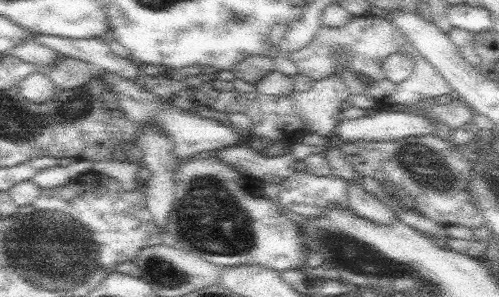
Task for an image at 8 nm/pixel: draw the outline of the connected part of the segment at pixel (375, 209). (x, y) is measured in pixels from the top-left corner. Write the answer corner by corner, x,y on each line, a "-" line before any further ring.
349,181
347,196
349,208
352,208
355,214
374,223
388,225
398,219
395,212
389,208
389,205
385,205
383,201
374,197
371,193
367,193
362,183

